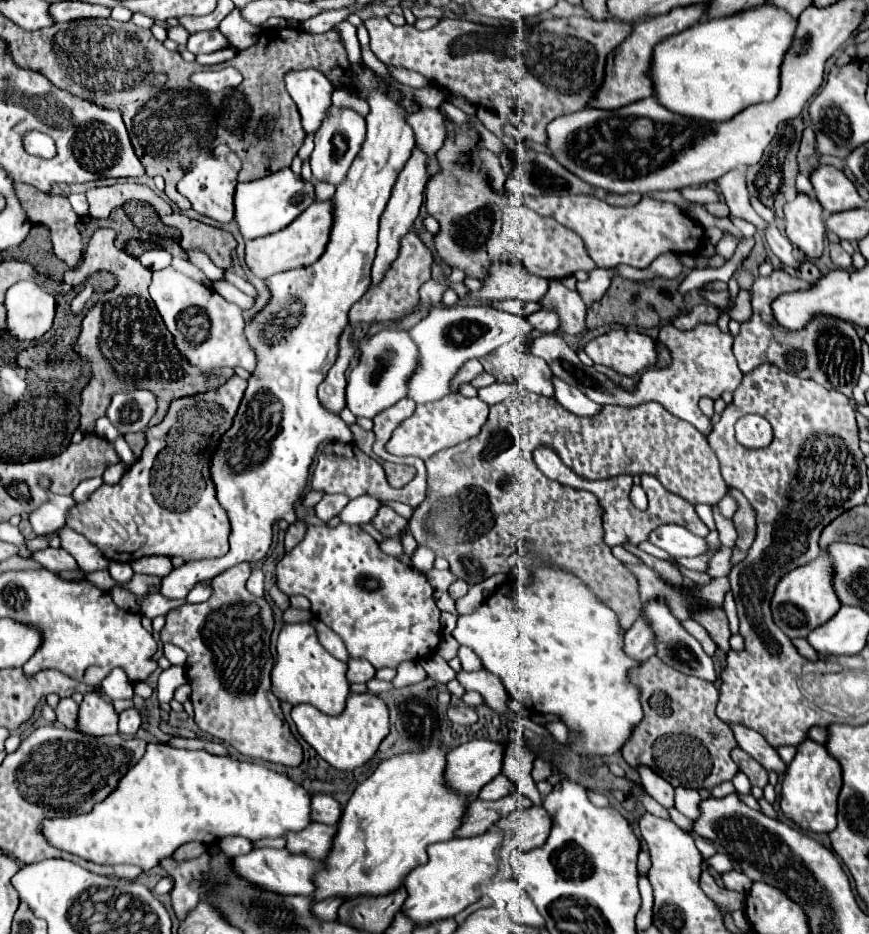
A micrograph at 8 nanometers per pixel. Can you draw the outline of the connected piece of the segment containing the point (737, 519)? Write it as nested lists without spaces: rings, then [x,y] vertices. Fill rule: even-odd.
[[[730,489],[730,493],[740,503],[740,509],[734,515],[734,525],[736,525],[736,531],[738,531],[738,539],[736,539],[736,545],[732,547],[732,559],[730,559],[732,565],[736,565],[746,557],[750,545],[754,543],[754,537],[756,537],[756,513],[754,513],[752,505],[744,499],[744,495],[738,489]]]

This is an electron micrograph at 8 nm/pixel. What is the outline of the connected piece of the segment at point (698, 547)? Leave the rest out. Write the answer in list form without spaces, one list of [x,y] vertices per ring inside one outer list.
[[[676,523],[656,527],[650,535],[650,541],[656,547],[668,551],[670,557],[698,557],[710,551],[704,537],[698,537],[686,527],[676,525]]]

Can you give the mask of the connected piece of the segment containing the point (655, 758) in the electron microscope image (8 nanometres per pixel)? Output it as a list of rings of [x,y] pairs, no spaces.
[[[658,655],[648,657],[632,671],[630,677],[642,691],[640,703],[644,709],[644,719],[634,729],[630,743],[626,743],[622,749],[624,761],[632,769],[638,769],[640,765],[650,767],[672,787],[698,791],[714,789],[724,781],[732,781],[732,777],[738,773],[736,763],[730,759],[736,739],[732,729],[716,717],[716,703],[720,697],[716,685],[676,671],[658,659]]]

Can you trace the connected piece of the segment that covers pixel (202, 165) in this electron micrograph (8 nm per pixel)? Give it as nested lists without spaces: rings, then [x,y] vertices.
[[[216,147],[210,155],[203,152],[192,162],[191,168],[178,182],[177,190],[189,199],[192,207],[208,215],[220,223],[234,221],[234,191],[236,191],[236,177],[240,171],[240,159],[228,147]]]

